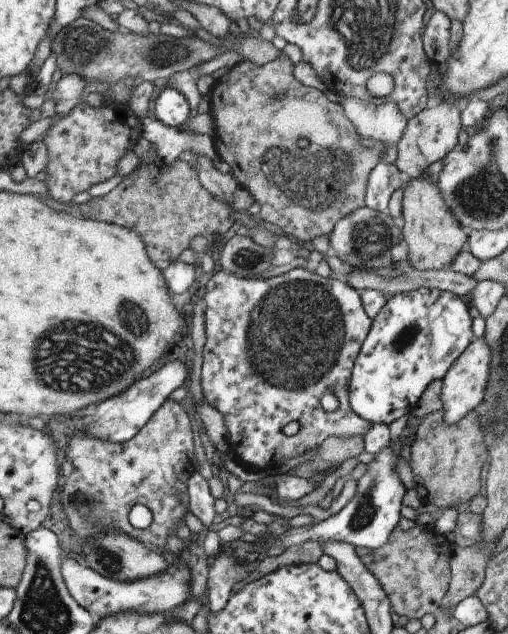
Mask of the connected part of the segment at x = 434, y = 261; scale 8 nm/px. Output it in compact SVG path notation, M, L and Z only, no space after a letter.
M426 170L418 179L404 176L402 216L406 224L402 230L402 240L409 248L408 262L411 267L417 270L441 270L449 268L457 255L467 247L469 233L443 202L438 184L425 180L425 177Z

